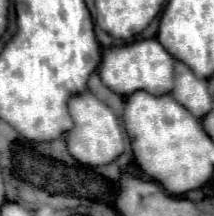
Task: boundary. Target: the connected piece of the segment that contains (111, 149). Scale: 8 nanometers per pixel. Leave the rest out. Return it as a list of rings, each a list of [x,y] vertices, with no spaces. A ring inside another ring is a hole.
[[[84,91],[84,95],[76,95],[76,99],[68,101],[68,111],[74,121],[74,127],[66,135],[66,143],[68,143],[70,155],[78,163],[90,165],[90,167],[108,165],[124,153],[124,135],[122,135],[122,127],[118,123],[118,117],[96,95],[92,95],[90,91]]]

